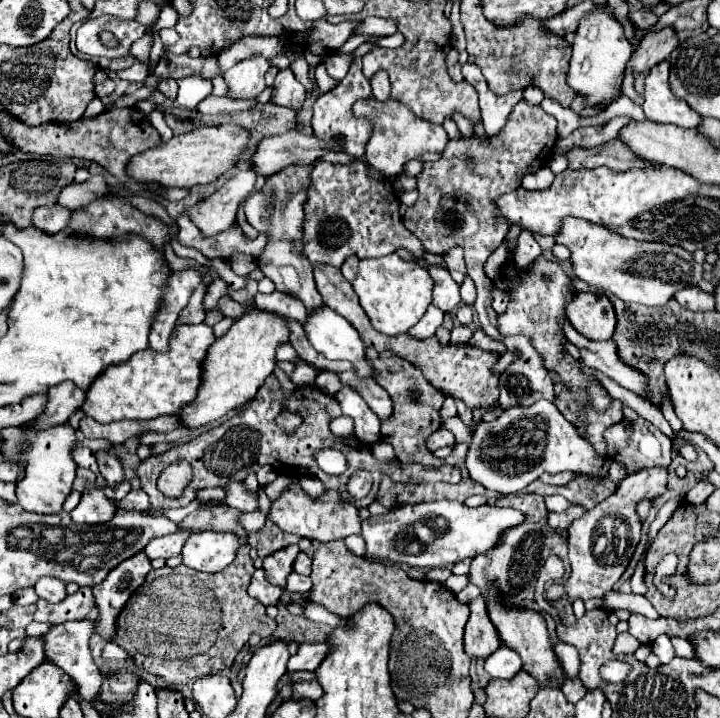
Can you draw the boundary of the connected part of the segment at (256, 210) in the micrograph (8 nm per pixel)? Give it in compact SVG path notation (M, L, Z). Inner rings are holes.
M295 164L279 170L277 174L265 178L265 186L257 194L251 194L243 204L247 222L269 238L267 246L257 258L257 266L269 280L273 280L277 290L297 296L307 310L315 310L323 304L313 282L313 268L307 256L303 256L303 242L299 240L303 234L303 200L307 200L307 176L313 166L315 164Z

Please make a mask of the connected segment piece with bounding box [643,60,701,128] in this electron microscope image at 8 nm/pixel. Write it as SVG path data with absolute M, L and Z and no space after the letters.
M669 62L653 66L645 74L645 102L643 112L653 122L675 124L681 128L695 128L701 118L683 100L677 100L669 88Z

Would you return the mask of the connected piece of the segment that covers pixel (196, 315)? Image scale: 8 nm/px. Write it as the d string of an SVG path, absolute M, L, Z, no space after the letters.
M199 284L189 300L189 304L183 308L183 312L179 312L181 316L177 318L177 324L199 324L203 322L205 316L205 308L203 308L203 296L207 294L207 286Z

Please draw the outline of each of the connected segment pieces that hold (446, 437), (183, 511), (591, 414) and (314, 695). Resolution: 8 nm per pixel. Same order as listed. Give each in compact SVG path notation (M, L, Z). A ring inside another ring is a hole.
M439 428L437 432L433 432L429 438L427 438L427 448L431 452L435 452L437 448L443 448L443 446L453 446L455 442L455 436L447 430L447 428Z
M196 498L185 507L175 508L175 509L173 509L173 508L155 509L150 506L145 512L147 512L148 514L165 514L169 519L171 519L175 523L180 523L190 513L199 509L199 507L202 505L202 503L204 503L203 500Z
M613 402L611 408L607 408L607 412L595 412L595 408L589 406L587 410L587 418L589 418L589 426L587 426L587 434L589 434L589 442L593 444L593 448L601 454L605 454L605 442L603 442L603 432L620 423L623 420L623 412L621 412L621 402Z
M318 680L295 682L292 684L294 699L309 699L313 702L323 696L323 689Z

